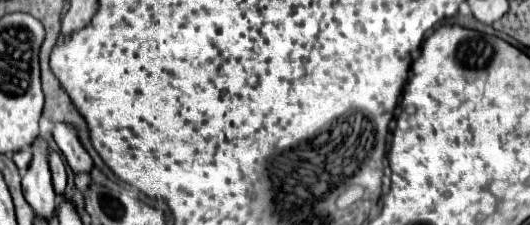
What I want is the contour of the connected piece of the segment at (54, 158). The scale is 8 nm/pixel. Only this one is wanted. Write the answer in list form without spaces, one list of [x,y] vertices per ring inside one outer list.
[[[55,150],[49,152],[49,168],[51,168],[55,192],[61,196],[63,190],[65,190],[65,186],[67,186],[67,174],[65,174],[65,164],[63,164],[61,156]]]

